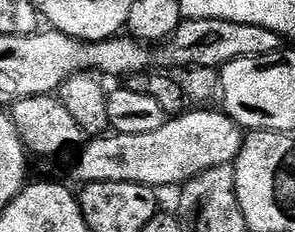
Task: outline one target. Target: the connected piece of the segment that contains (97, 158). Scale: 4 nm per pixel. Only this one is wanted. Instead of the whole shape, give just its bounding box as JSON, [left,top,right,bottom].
[74,109,243,189]

